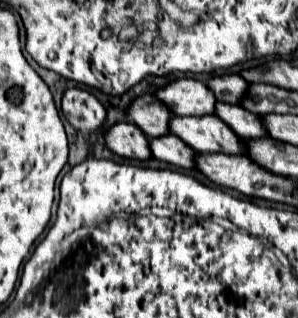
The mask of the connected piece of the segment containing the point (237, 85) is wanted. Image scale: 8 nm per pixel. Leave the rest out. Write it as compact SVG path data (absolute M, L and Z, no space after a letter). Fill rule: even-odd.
M222 74L222 76L214 76L208 82L208 86L220 102L238 104L238 100L242 100L242 96L246 96L246 88L250 84L238 74Z

